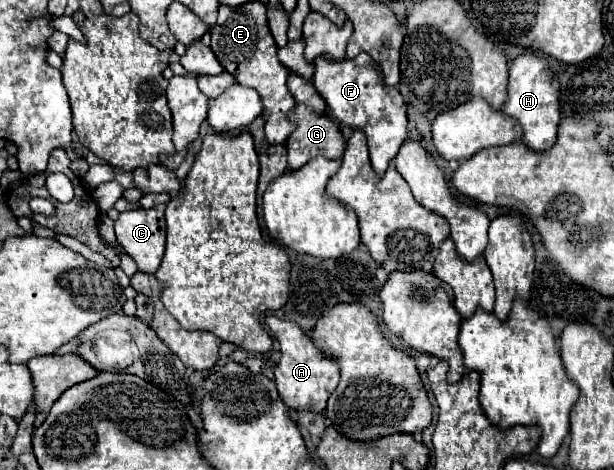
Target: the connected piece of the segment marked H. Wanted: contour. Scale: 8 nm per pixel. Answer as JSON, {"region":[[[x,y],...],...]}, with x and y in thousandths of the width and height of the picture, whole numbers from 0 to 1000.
{"region":[[[870,111],[847,115],[831,136],[831,174],[827,174],[827,213],[818,234],[834,247],[853,277],[853,302],[866,319],[893,319],[906,302],[906,281],[912,264],[912,221],[909,221],[909,174],[896,153],[886,123]]]}

